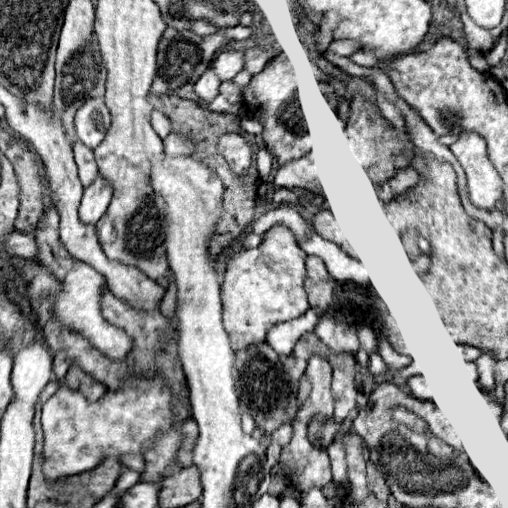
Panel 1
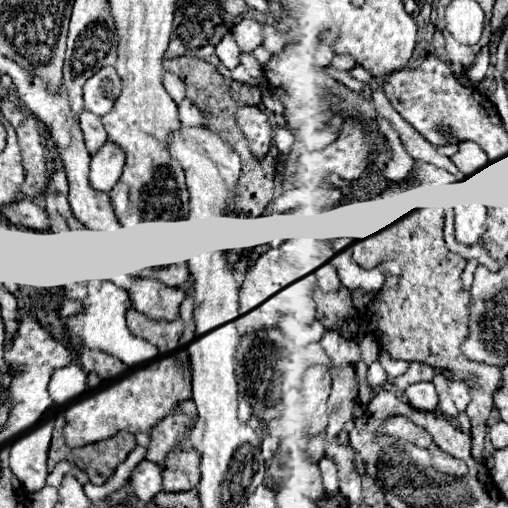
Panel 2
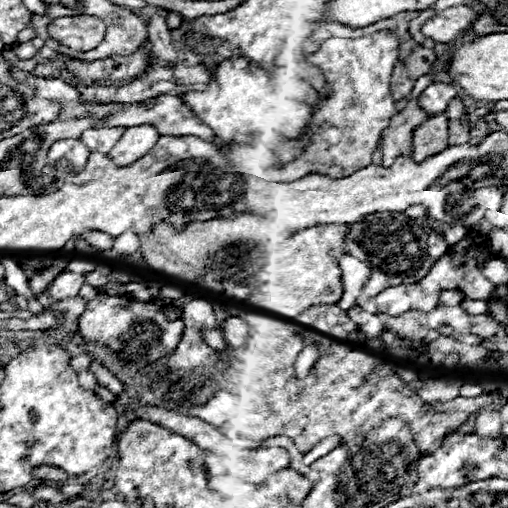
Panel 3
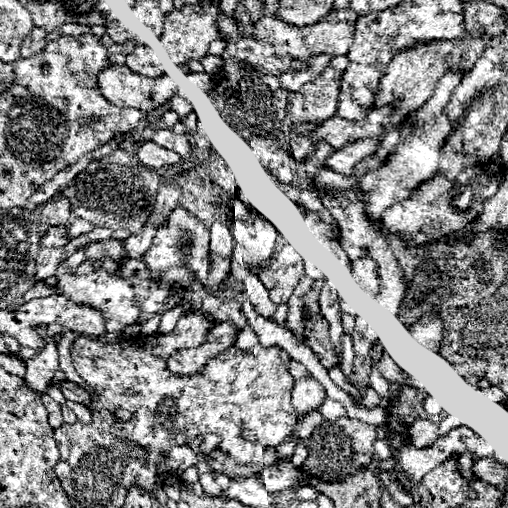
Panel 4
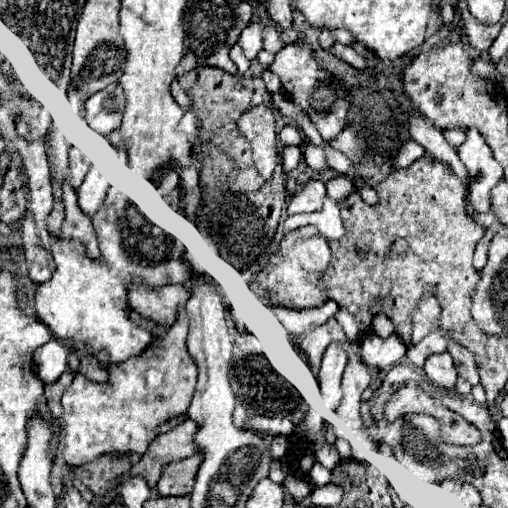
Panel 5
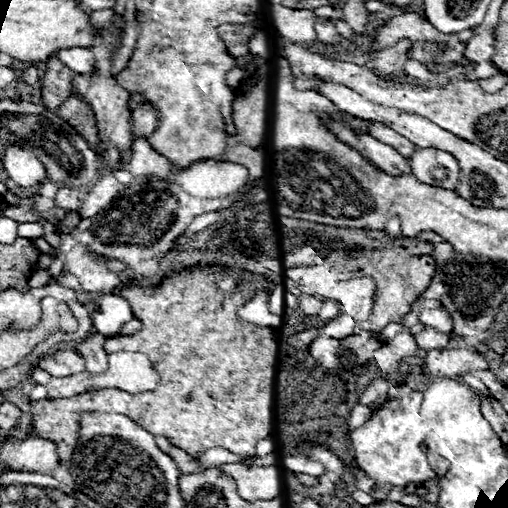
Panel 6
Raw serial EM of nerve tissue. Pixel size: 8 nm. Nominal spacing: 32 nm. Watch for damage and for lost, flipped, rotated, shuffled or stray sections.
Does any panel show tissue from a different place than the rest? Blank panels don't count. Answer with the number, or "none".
4

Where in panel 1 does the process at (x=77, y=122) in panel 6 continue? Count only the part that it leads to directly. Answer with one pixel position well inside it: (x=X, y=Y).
(x=181, y=488)

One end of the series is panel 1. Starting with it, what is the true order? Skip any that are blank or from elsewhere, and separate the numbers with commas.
1, 2, 3, 5, 6

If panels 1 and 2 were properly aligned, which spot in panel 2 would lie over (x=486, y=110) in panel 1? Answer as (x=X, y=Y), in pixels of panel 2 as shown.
(x=479, y=123)

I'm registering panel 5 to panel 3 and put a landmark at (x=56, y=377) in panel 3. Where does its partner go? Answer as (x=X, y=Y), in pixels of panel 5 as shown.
(x=335, y=7)

